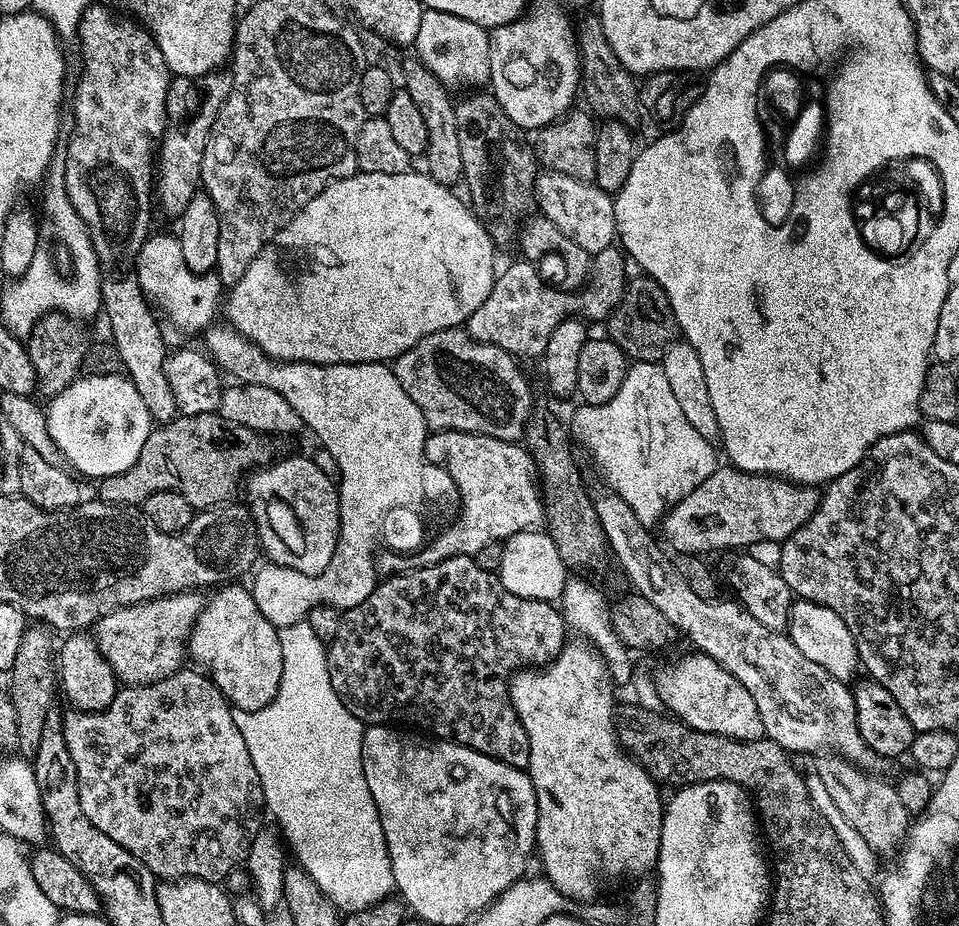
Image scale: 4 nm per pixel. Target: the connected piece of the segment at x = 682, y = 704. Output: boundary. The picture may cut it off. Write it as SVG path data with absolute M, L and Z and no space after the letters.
M696 650L693 656L684 656L657 677L657 690L663 707L677 720L683 720L690 728L700 732L713 732L735 740L758 740L764 736L762 718L750 690L727 672L714 658Z

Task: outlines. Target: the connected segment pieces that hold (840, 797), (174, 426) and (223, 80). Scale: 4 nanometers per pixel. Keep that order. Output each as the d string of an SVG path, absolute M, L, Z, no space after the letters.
M820 754L815 757L814 775L822 778L822 786L826 786L826 794L838 810L842 810L842 818L866 838L866 846L875 852L877 857L884 858L892 851L899 849L905 843L910 827L910 813L898 798L895 783L880 774L873 774L865 769L851 764L845 756L835 754Z
M214 412L177 415L175 420L153 427L130 470L122 470L122 474L106 476L99 481L98 496L107 504L143 506L150 494L170 490L182 494L194 510L214 508L231 497L228 495L240 479L241 483L253 470L272 463L271 442L267 435L227 421Z
M217 70L199 77L193 88L184 89L184 84L183 79L176 78L168 86L168 126L158 144L158 171L154 176L159 207L161 204L172 218L179 217L201 187L202 154L220 108L230 94L232 78L227 71Z

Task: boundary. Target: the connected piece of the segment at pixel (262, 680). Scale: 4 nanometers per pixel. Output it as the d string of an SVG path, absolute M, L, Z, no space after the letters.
M232 582L229 588L213 594L201 607L196 627L189 637L189 655L215 682L232 705L247 712L266 706L278 694L282 682L282 646L280 633L258 610L251 591Z

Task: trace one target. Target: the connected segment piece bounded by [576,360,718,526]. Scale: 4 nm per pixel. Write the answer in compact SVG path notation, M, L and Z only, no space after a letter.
M636 360L629 363L628 373L622 378L622 386L618 386L618 394L605 404L581 403L576 412L576 428L582 439L588 443L596 464L602 475L608 479L607 487L617 492L634 510L634 514L645 526L659 521L664 513L678 503L690 490L702 486L706 478L718 466L713 441L702 438L690 422L686 422L686 414L682 414L682 406L678 406L670 381L661 370L659 363L650 360Z

